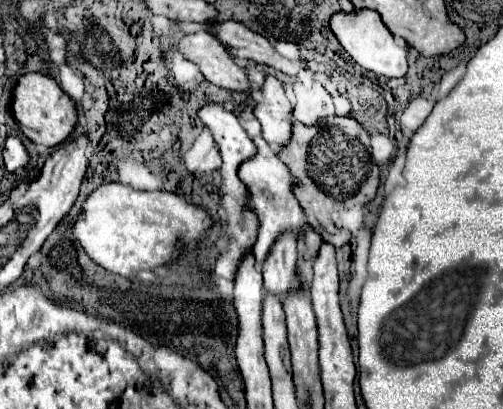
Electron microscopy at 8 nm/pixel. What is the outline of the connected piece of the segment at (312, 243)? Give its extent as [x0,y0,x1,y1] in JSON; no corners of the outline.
[238,137,322,267]

